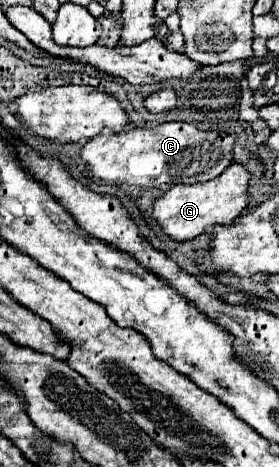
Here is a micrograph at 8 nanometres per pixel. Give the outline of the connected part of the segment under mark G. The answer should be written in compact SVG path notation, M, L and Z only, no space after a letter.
M231 164L219 178L213 178L211 182L191 186L177 184L153 202L153 218L159 222L165 234L179 242L191 240L217 224L229 226L249 206L249 180L251 174L243 164Z

